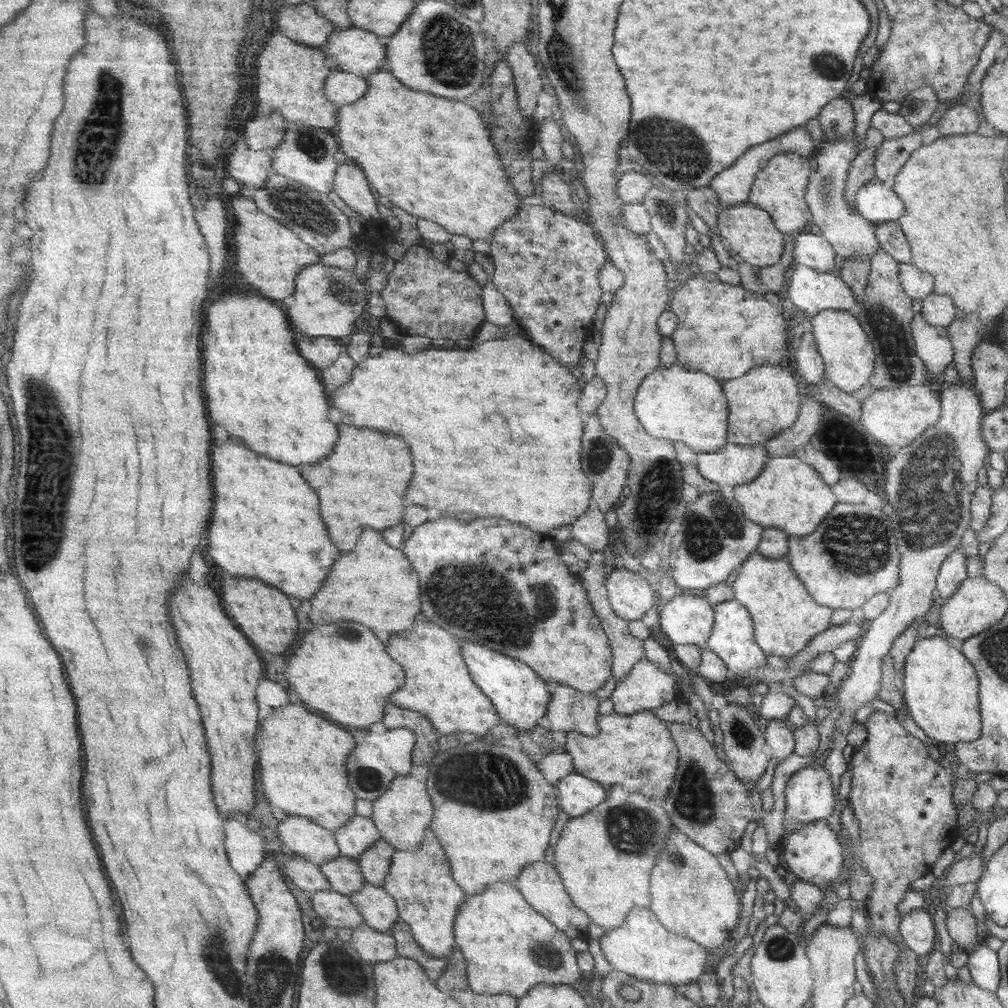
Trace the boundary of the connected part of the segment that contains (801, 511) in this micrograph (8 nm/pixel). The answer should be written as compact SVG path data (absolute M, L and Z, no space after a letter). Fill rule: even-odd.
M796 456L768 459L753 481L736 485L734 492L742 510L746 510L754 522L763 528L777 528L796 537L814 532L838 501L831 487L822 482L818 472Z

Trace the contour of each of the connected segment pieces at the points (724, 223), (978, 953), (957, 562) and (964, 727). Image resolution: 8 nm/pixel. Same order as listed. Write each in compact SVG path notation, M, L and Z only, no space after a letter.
M748 202L722 209L718 214L717 231L726 238L734 252L755 267L775 265L785 249L783 233L775 227L770 215Z
M982 942L968 955L967 967L971 974L971 980L982 990L996 993L1001 979L997 952Z
M962 547L952 552L940 566L939 574L936 578L936 589L940 593L941 601L948 599L958 586L968 577L966 568L967 555Z
M922 638L906 657L903 702L912 720L934 742L972 742L982 730L978 684L972 664L962 656L959 646L944 638Z

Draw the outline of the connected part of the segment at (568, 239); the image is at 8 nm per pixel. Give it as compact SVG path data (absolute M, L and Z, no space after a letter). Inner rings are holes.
M545 203L543 205L529 205L522 204L520 209L518 209L518 215L514 219L505 222L497 230L495 237L490 241L491 243L491 253L490 257L495 263L495 277L492 281L495 283L496 288L506 296L510 301L510 304L514 307L516 311L518 322L522 324L525 332L528 334L535 343L542 345L550 355L558 359L564 366L568 368L580 366L580 359L585 355L584 348L586 348L586 342L590 341L592 335L598 330L594 325L594 318L600 310L600 304L602 304L602 296L604 296L605 287L601 283L601 272L602 267L605 267L611 260L609 251L605 249L605 243L602 237L598 234L598 231L594 225L589 220L584 220L581 217L567 215L565 212L558 211L553 206Z

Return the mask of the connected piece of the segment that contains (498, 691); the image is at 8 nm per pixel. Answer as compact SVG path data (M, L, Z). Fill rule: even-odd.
M462 640L462 644L466 646L466 662L470 662L470 670L474 670L473 677L477 680L478 686L482 691L495 702L498 712L503 718L503 722L512 725L519 732L522 730L532 730L537 728L538 722L542 718L546 718L550 710L550 705L553 704L552 686L545 679L538 674L534 667L531 667L527 662L518 658L511 657L510 655L486 648L486 646L478 646L476 642L470 640Z

